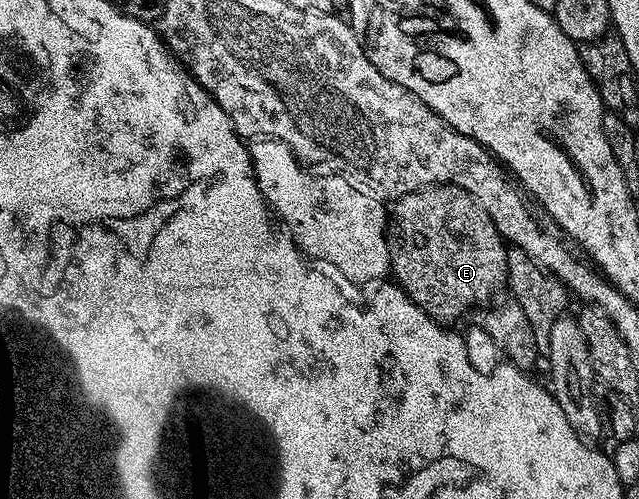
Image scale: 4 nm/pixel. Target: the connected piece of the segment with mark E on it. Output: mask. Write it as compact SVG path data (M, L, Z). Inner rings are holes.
M424 186L396 199L387 218L387 237L389 268L392 277L397 277L396 285L438 320L457 318L464 310L488 303L496 290L506 289L507 243L483 204L463 188Z

